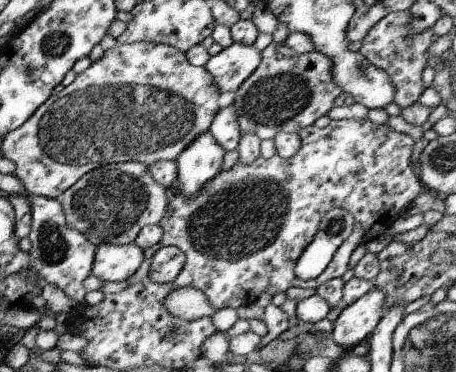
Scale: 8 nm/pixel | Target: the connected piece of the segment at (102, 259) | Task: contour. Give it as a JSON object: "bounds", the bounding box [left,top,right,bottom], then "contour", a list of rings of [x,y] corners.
{"bounds":[91,242,144,282],"contour":[[[135,242],[121,245],[97,246],[91,274],[103,282],[125,282],[143,263],[144,250]]]}

